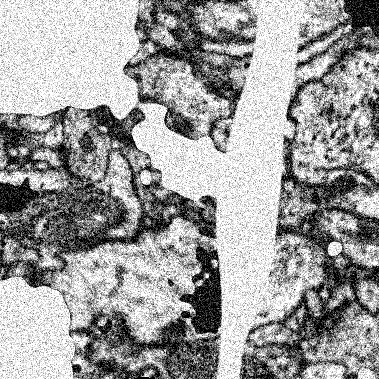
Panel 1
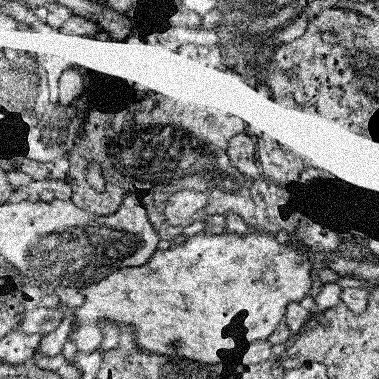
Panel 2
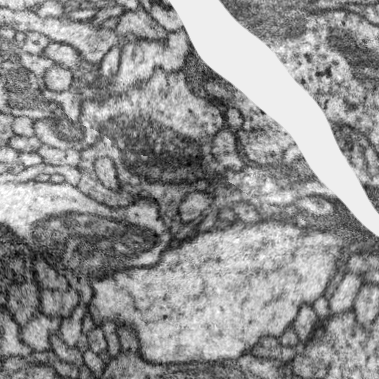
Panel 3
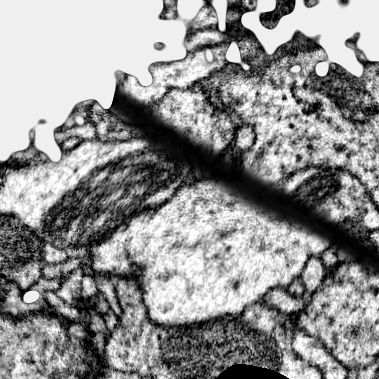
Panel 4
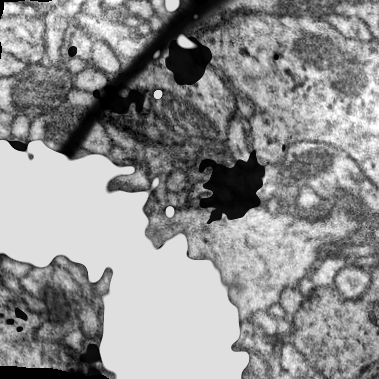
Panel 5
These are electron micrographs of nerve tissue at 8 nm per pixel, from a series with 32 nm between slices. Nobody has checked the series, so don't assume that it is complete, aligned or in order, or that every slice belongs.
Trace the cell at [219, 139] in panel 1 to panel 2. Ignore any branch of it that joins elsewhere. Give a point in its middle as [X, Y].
[242, 151]

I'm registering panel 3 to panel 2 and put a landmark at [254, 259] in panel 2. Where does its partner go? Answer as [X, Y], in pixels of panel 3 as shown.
[271, 248]

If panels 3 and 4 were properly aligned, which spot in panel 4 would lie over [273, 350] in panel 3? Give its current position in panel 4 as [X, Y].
[279, 302]

